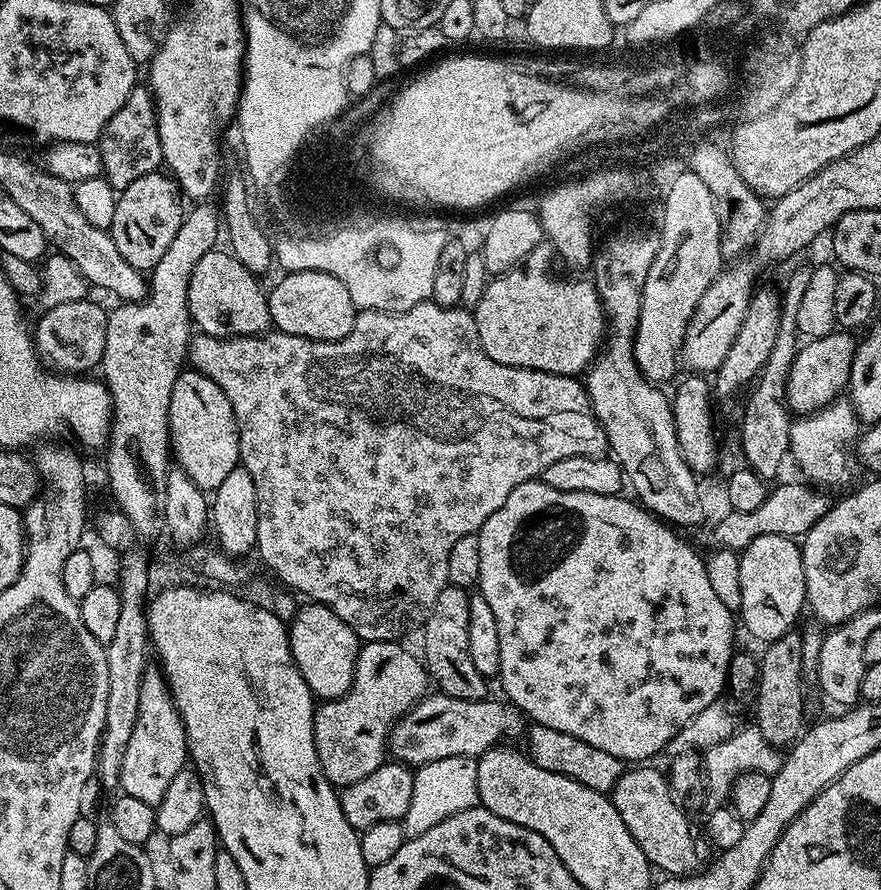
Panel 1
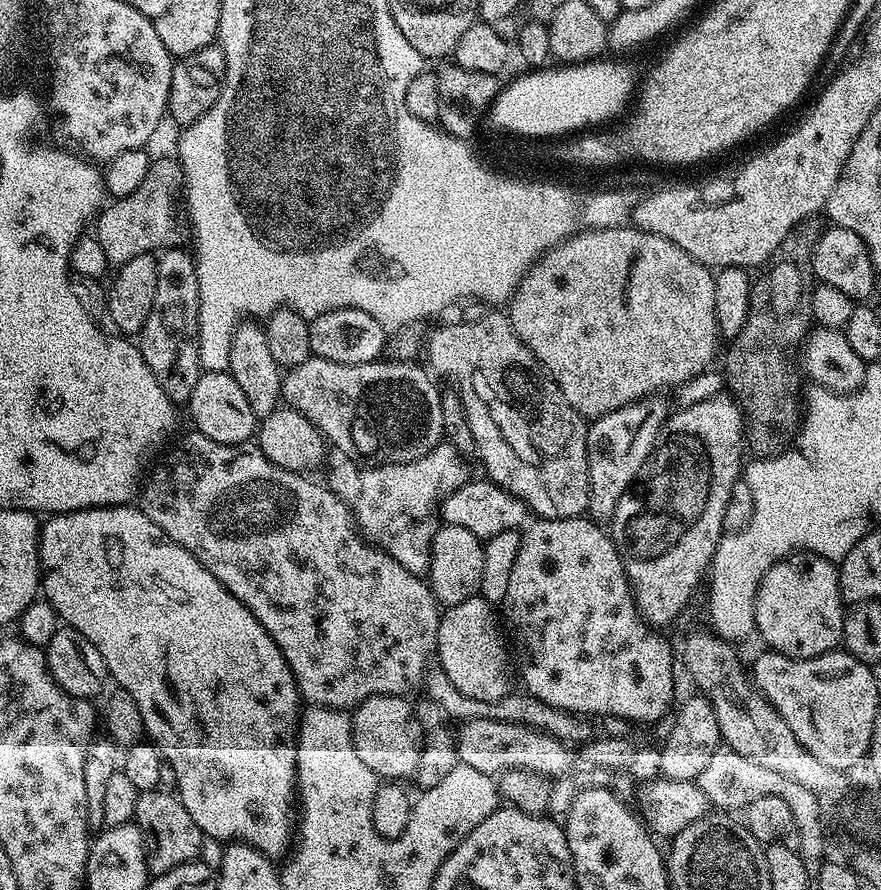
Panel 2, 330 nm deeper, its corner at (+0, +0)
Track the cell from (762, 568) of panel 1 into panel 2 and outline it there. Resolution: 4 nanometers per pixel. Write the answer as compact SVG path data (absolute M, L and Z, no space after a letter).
M814 552L776 561L756 591L755 631L767 647L784 656L805 660L839 649L844 639L846 601L840 595L840 573L831 560Z

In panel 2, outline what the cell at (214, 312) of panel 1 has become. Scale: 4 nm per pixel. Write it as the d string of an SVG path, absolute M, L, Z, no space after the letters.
M311 355L306 362L302 362L297 368L287 369L282 380L282 400L287 407L298 410L305 418L314 425L324 437L329 445L332 444L341 452L341 457L355 458L360 462L383 462L386 464L409 464L423 456L429 456L439 444L445 439L444 423L442 422L442 402L440 401L441 389L436 388L437 381L430 375L427 367L419 363L406 360L393 360L391 358L381 358L369 364L343 364L342 362L330 362L323 360L320 356Z

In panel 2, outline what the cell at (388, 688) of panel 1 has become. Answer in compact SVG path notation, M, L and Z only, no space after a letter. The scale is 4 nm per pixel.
M490 718L465 720L459 725L458 760L466 766L474 766L482 774L496 778L501 772L509 772L515 768L537 772L549 778L564 778L569 775L574 764L574 752L567 743L548 736L545 732L537 732L525 724L511 724Z

